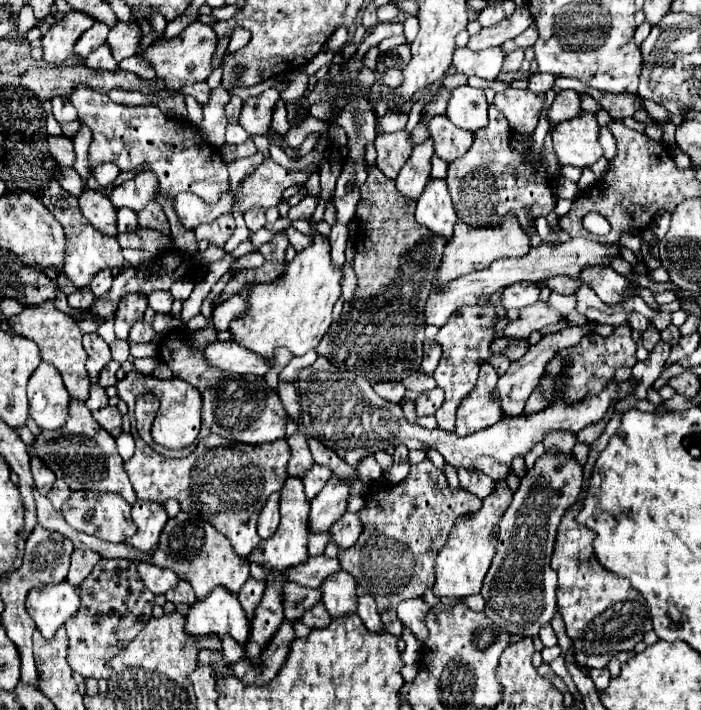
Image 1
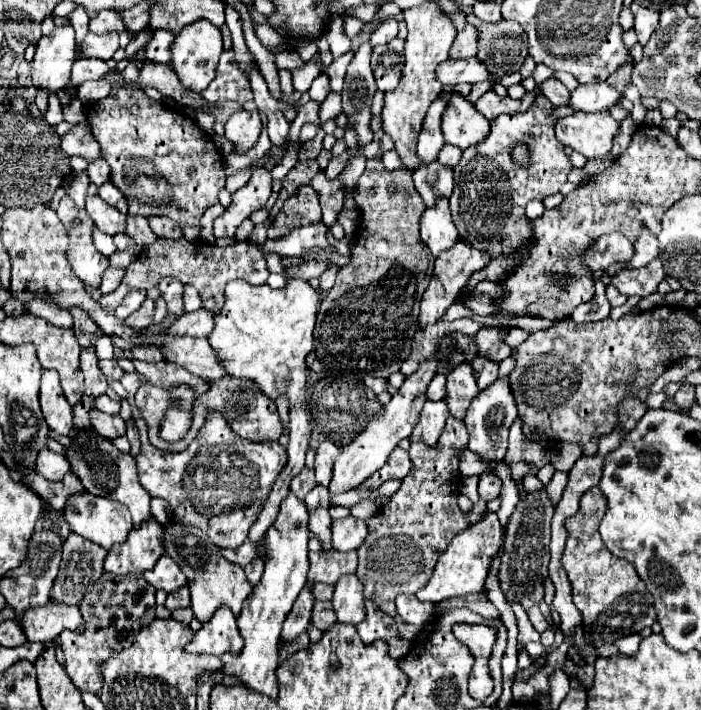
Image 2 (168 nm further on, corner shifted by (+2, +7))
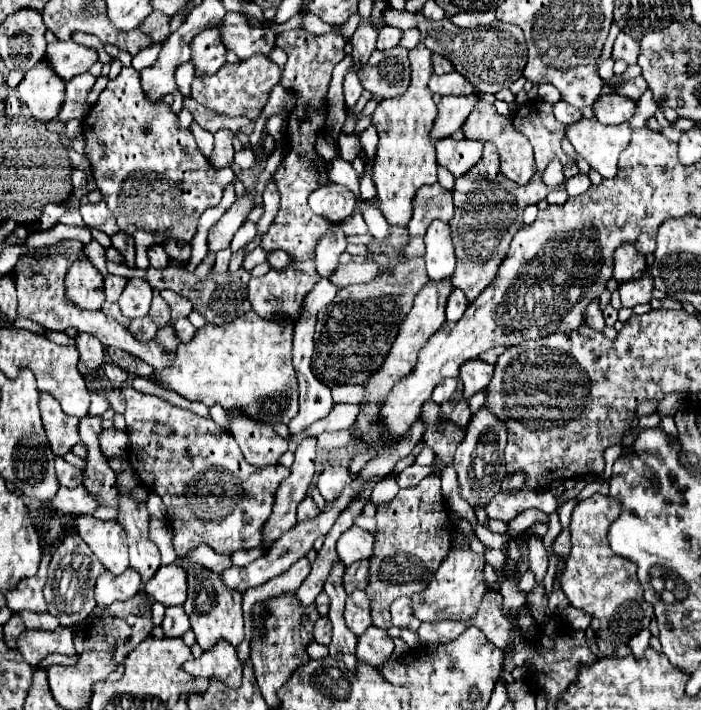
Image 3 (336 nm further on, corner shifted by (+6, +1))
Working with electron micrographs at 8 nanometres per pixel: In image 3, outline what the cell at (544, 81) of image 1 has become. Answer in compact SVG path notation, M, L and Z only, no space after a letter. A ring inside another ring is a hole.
M560 99L556 105L554 105L554 115L560 123L564 125L570 125L570 123L578 123L578 119L582 119L582 109L578 107L572 107L570 103L566 103L564 99Z

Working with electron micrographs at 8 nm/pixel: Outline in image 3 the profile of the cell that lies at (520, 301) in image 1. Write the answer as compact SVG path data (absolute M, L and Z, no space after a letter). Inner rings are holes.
M460 289L452 291L448 301L446 301L446 321L450 321L450 323L458 321L464 315L466 307L468 307L468 301L466 301L464 293Z

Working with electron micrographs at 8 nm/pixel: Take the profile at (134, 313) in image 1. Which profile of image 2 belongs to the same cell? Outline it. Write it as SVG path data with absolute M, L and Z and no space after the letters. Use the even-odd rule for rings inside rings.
M130 291L130 293L124 297L124 301L116 307L114 315L116 315L118 319L126 319L132 311L136 311L136 309L142 305L144 299L146 299L146 291Z

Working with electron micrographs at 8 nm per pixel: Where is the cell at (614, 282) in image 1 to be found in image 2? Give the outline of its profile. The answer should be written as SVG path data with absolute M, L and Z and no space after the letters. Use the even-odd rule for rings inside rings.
M654 259L650 265L632 269L632 271L620 271L614 277L610 277L610 285L614 285L622 295L640 295L646 297L656 291L658 283L664 279L662 261Z

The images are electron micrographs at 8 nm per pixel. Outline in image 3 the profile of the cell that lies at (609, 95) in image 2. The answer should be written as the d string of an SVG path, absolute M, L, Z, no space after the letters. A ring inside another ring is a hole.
M610 93L610 95L602 95L594 103L594 111L600 123L620 125L620 123L626 123L636 113L636 101Z

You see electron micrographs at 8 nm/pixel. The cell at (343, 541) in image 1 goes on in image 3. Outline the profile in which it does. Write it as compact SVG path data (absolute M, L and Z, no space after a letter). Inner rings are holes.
M360 527L344 531L342 537L338 539L338 555L346 567L350 563L370 559L372 553L374 553L374 535Z

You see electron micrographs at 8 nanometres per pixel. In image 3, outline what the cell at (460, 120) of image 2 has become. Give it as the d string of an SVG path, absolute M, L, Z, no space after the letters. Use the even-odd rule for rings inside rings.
M440 139L436 143L436 163L446 167L454 177L462 177L482 157L482 143L468 139Z

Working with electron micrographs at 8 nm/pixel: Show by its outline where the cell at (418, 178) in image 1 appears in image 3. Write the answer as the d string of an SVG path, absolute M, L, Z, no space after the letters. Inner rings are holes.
M476 91L464 97L442 97L438 103L438 119L434 123L432 135L442 139L458 131L468 119L468 115L472 113L472 109L478 105L478 101L480 101L480 93Z

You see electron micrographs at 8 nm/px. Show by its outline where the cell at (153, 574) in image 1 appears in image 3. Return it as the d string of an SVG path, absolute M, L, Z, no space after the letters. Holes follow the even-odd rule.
M176 563L162 565L154 579L150 579L146 585L146 593L166 607L182 605L186 601L186 591L186 571Z

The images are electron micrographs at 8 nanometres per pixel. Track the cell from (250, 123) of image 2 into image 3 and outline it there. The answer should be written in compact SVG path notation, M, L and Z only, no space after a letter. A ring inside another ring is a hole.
M222 129L214 135L214 151L212 151L209 161L216 169L230 167L230 163L234 159L232 139L234 139L234 133L226 131L226 129Z

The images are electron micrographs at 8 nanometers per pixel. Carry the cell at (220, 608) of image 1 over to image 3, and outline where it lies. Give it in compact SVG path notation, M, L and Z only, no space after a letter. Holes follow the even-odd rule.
M218 643L202 657L188 661L184 665L184 671L194 677L204 677L204 679L214 677L230 689L238 689L242 683L242 665L238 661L236 649L230 643Z

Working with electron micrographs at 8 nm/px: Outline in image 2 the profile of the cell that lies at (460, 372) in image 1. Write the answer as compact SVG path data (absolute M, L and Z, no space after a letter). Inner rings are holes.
M446 399L424 405L422 417L420 417L418 425L414 427L410 441L424 441L426 445L434 445L438 441L440 433L444 431L448 417L450 417L450 413L446 409Z

